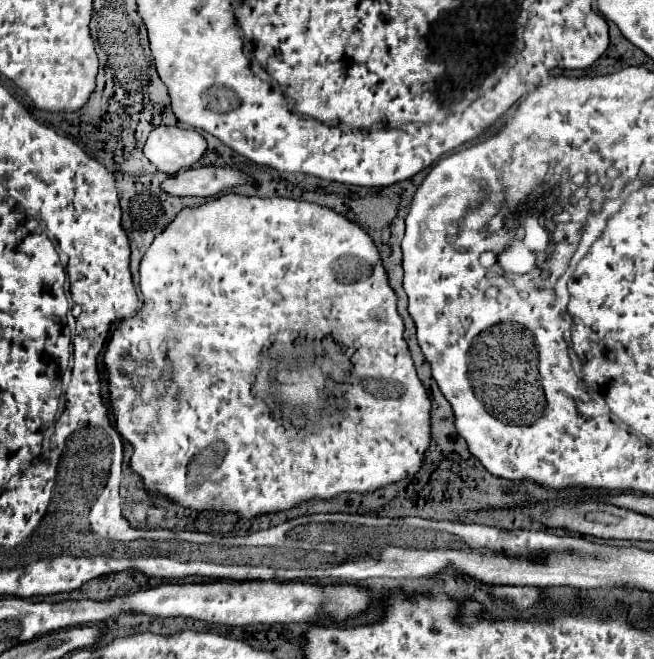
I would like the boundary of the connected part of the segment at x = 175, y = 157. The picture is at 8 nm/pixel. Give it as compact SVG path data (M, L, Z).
M156 127L144 145L144 155L162 173L174 175L192 167L206 153L206 139L194 129Z

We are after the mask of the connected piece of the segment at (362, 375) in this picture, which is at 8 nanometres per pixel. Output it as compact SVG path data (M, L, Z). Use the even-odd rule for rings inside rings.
M228 193L196 209L182 209L178 217L160 235L154 237L152 245L144 253L144 259L140 263L140 279L142 279L140 291L142 291L144 305L140 313L136 313L132 319L120 321L120 325L112 333L104 353L104 365L108 369L108 389L110 389L110 403L116 415L116 429L128 443L132 443L134 455L130 459L130 465L138 475L142 475L144 485L150 493L170 497L172 501L192 507L196 511L204 511L204 509L228 511L230 509L240 513L242 517L254 517L260 513L290 509L312 497L332 499L334 495L344 491L358 491L358 493L374 491L382 485L396 483L406 475L414 475L420 469L424 451L430 443L430 399L416 375L408 345L402 337L404 323L396 311L396 295L388 285L388 277L384 273L378 249L360 225L348 221L344 215L334 213L332 209L306 203L306 201L278 199L278 197L260 199L260 197L244 197L244 195ZM305 345L308 349L323 347L327 351L336 345L340 353L333 355L331 354L333 352L330 352L323 356L318 366L317 358L322 354L310 353L304 349ZM345 359L349 359L352 365L350 373L345 371L343 366ZM322 371L330 375L342 389L342 394L338 393L336 396L336 401L342 407L335 416L339 416L340 419L329 417L310 419L311 416L320 415L322 409L330 409L330 405L322 401L322 389L326 381L326 375ZM265 392L266 400L271 406L284 408L285 405L289 405L291 408L289 416L310 419L310 421L291 419L283 416L280 408L272 409L262 399L262 393Z

